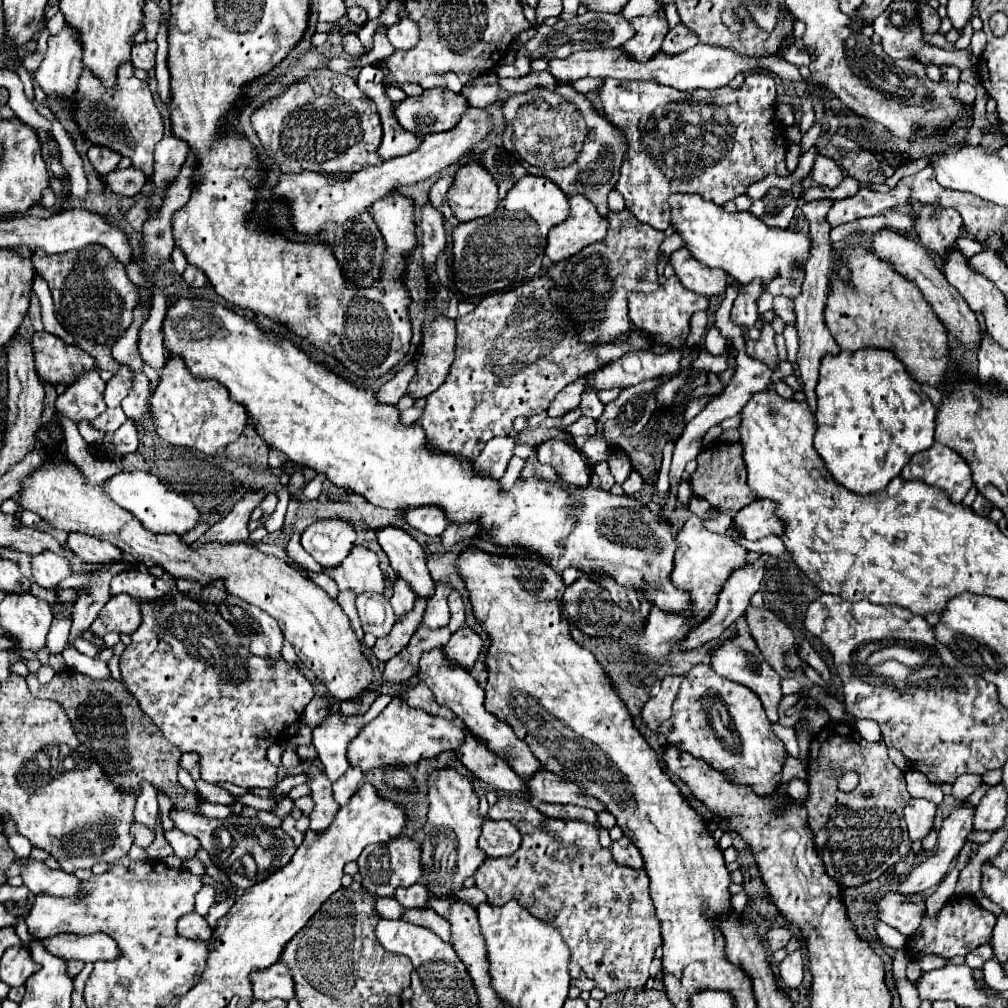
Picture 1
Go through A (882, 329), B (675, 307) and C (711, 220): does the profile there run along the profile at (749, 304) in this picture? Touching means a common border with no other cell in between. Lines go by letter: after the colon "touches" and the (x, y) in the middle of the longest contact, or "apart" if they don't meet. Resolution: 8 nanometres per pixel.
A: apart
B: apart
C: touches (753, 280)

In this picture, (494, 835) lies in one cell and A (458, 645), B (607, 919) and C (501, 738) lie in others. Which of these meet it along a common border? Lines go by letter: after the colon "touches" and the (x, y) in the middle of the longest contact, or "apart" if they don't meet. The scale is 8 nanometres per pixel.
A: apart
B: touches (516, 828)
C: apart

